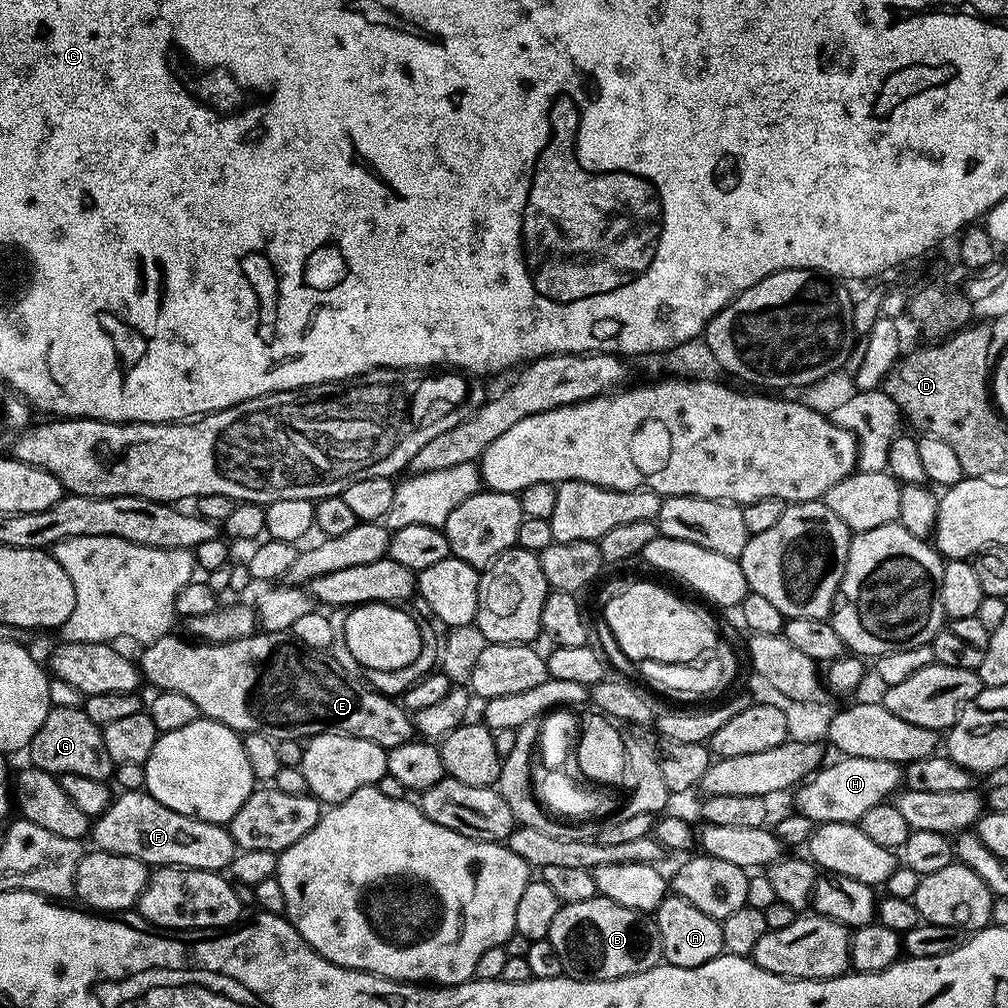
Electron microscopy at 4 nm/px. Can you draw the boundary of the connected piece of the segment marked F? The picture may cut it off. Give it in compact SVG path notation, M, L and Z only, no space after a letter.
M146 790L121 791L112 805L95 817L90 828L90 840L101 852L113 852L138 858L149 866L172 864L176 868L197 868L223 873L238 851L234 838L223 824L196 820L186 814L162 806Z

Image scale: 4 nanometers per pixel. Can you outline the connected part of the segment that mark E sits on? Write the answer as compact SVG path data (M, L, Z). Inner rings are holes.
M260 630L251 636L242 637L239 640L231 640L228 643L193 642L191 639L185 638L186 640L183 640L182 637L176 635L177 634L157 636L154 643L143 645L141 652L144 653L138 656L140 675L147 683L149 680L149 682L153 684L153 689L161 692L186 694L186 698L190 698L190 702L194 702L194 706L198 706L201 717L209 720L217 720L219 724L224 724L227 728L232 728L234 731L241 734L260 732L263 736L270 736L275 741L303 741L305 738L311 738L318 734L346 734L354 738L366 738L370 742L374 742L387 750L394 746L402 746L413 739L414 720L403 703L397 702L391 696L383 696L381 692L377 692L375 688L369 686L367 683L361 682L361 684L359 684L359 679L341 668L331 654L328 652L319 652L310 646L302 646L302 642L295 640L288 632L268 632Z

